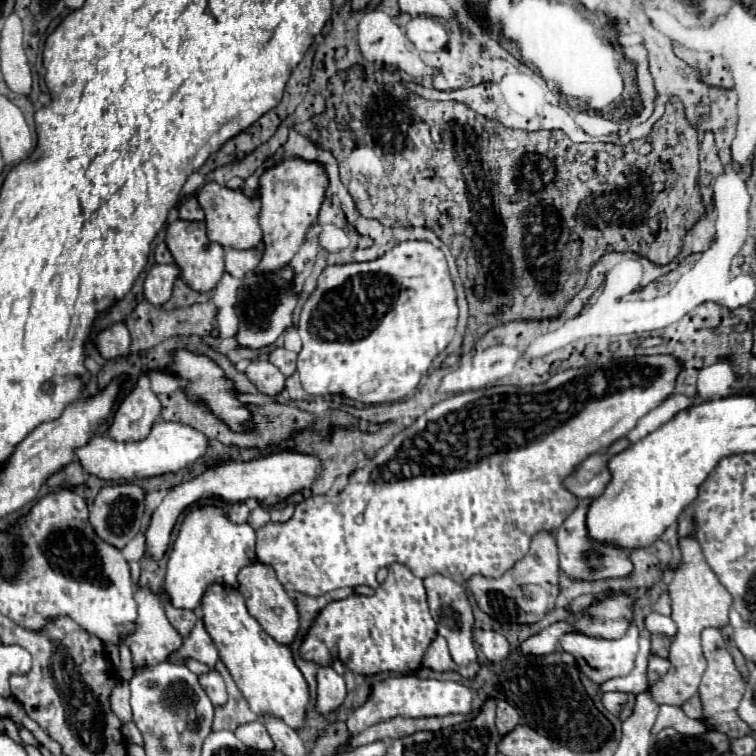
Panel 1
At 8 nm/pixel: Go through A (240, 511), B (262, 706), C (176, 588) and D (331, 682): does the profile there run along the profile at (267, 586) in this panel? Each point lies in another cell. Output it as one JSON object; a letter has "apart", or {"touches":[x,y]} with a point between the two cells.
{"A":"apart","B":{"touches":[259,622]},"C":{"touches":[240,570]},"D":"apart"}

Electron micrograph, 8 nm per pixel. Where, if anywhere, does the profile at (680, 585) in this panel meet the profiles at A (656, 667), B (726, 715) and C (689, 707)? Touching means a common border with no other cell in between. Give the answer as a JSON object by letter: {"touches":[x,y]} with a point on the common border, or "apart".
{"A":{"touches":[664,674]},"B":{"touches":[704,654]},"C":{"touches":[687,699]}}

